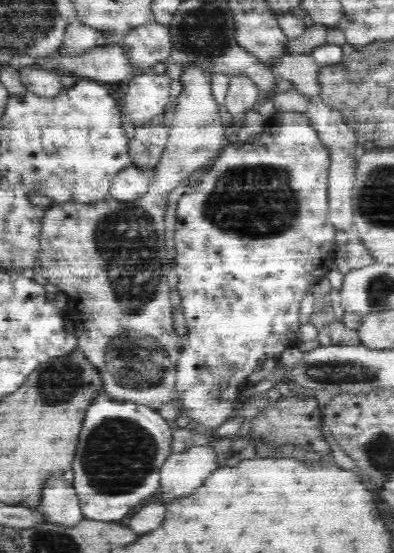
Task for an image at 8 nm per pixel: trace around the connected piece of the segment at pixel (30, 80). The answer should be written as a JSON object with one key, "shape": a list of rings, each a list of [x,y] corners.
{"shape":[[[24,67],[19,73],[28,93],[52,98],[64,89],[60,73],[56,71]]]}

